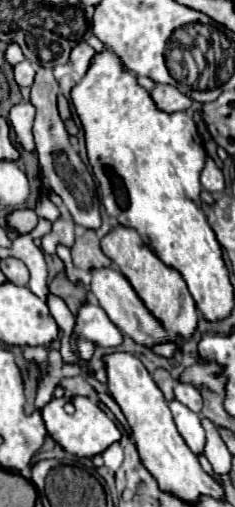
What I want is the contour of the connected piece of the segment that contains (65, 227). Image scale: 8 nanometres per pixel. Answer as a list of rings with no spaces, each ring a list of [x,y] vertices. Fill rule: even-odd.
[[[63,212],[63,216],[59,220],[53,222],[53,228],[47,236],[43,236],[43,250],[47,254],[55,254],[57,246],[73,246],[73,220],[69,218],[67,212]]]

